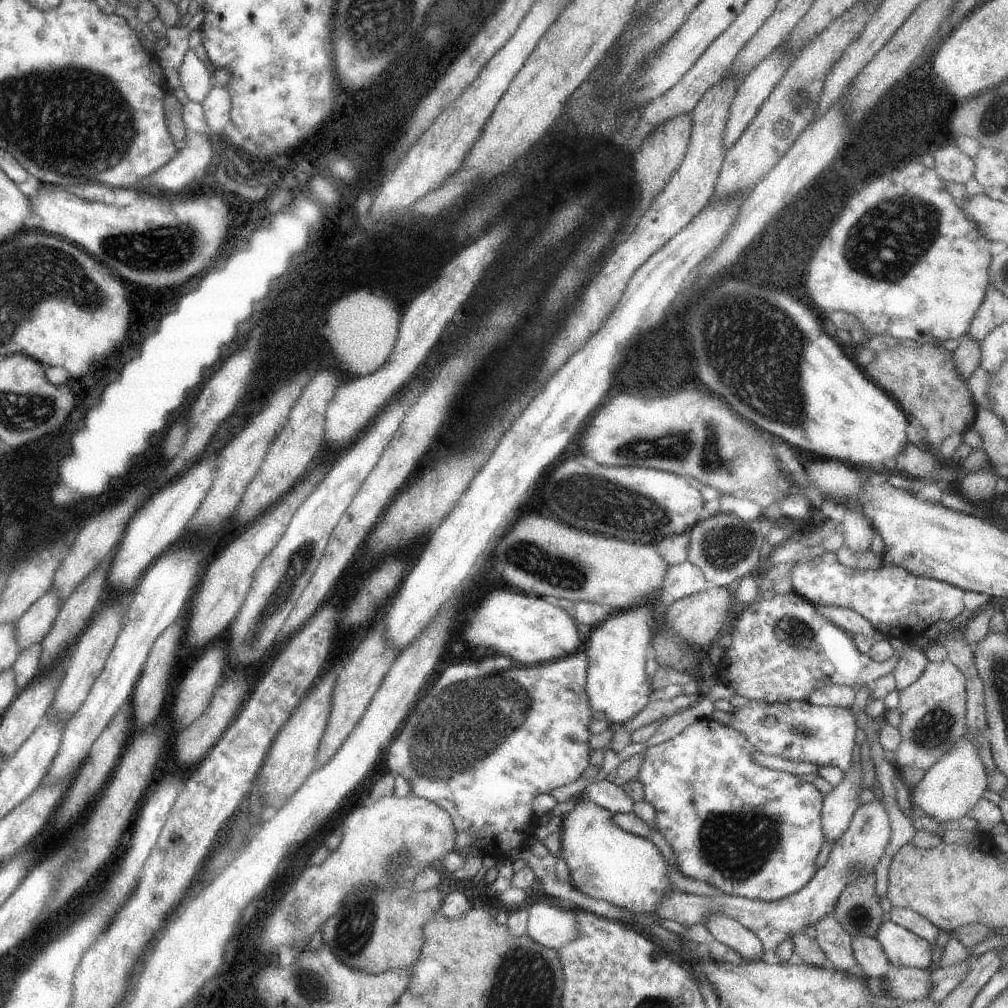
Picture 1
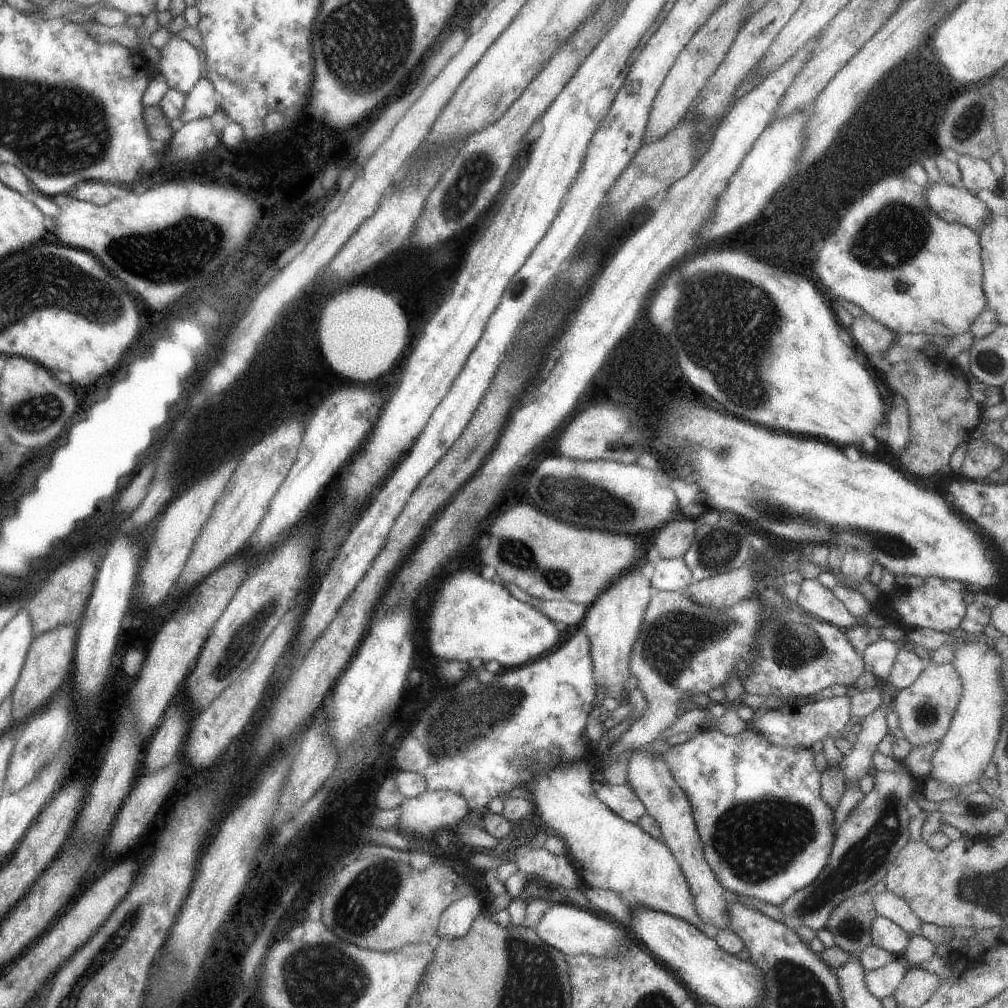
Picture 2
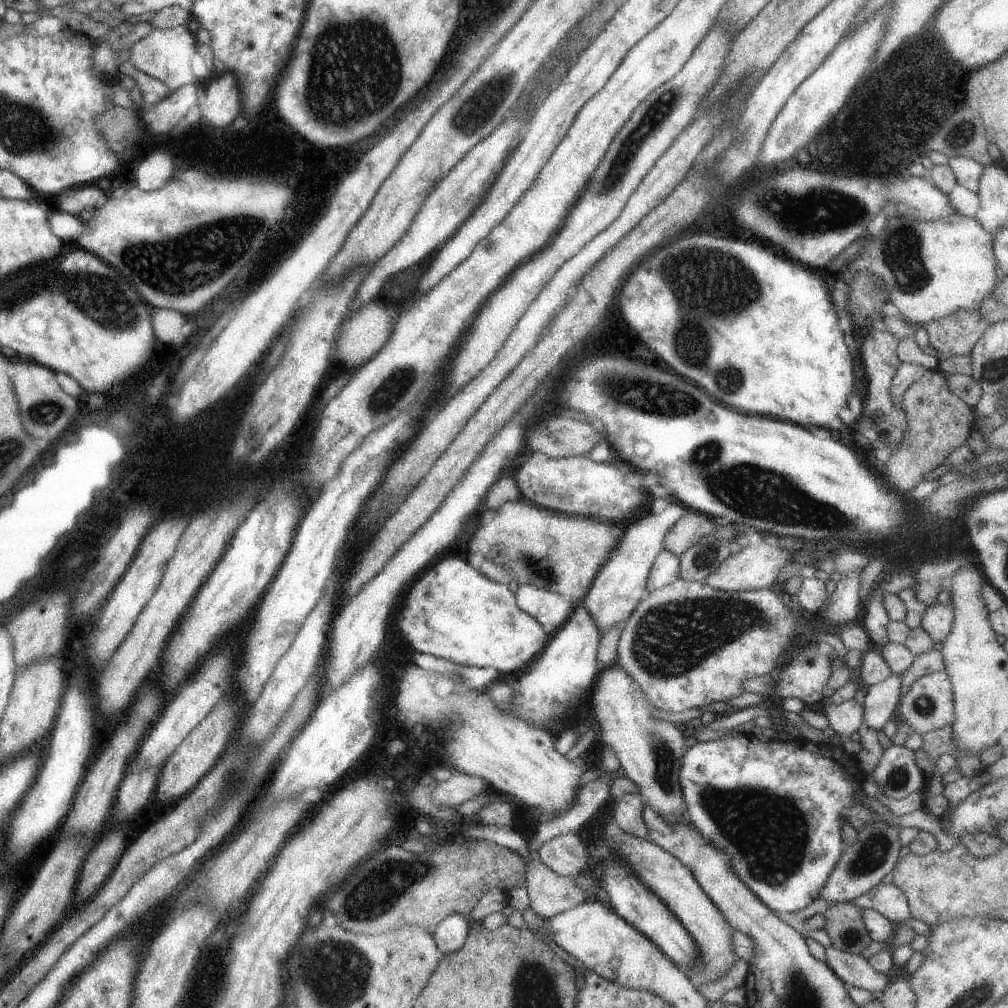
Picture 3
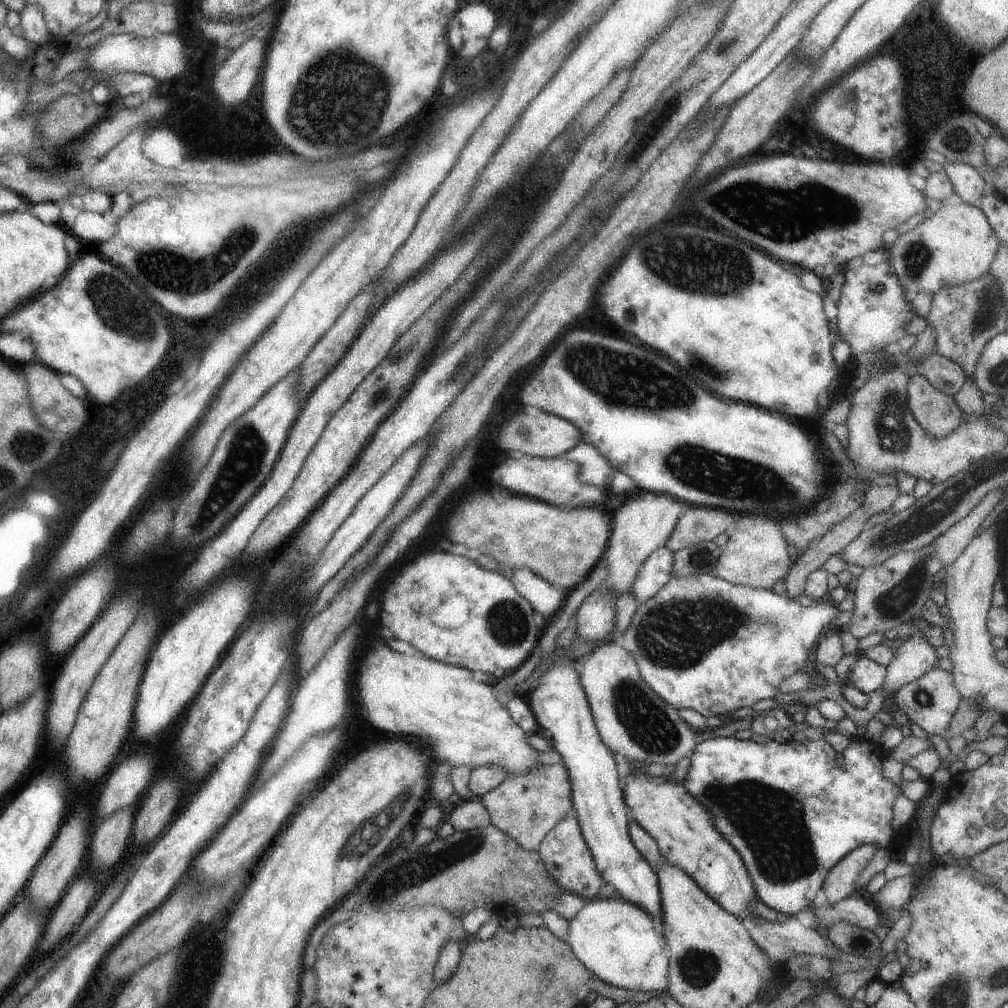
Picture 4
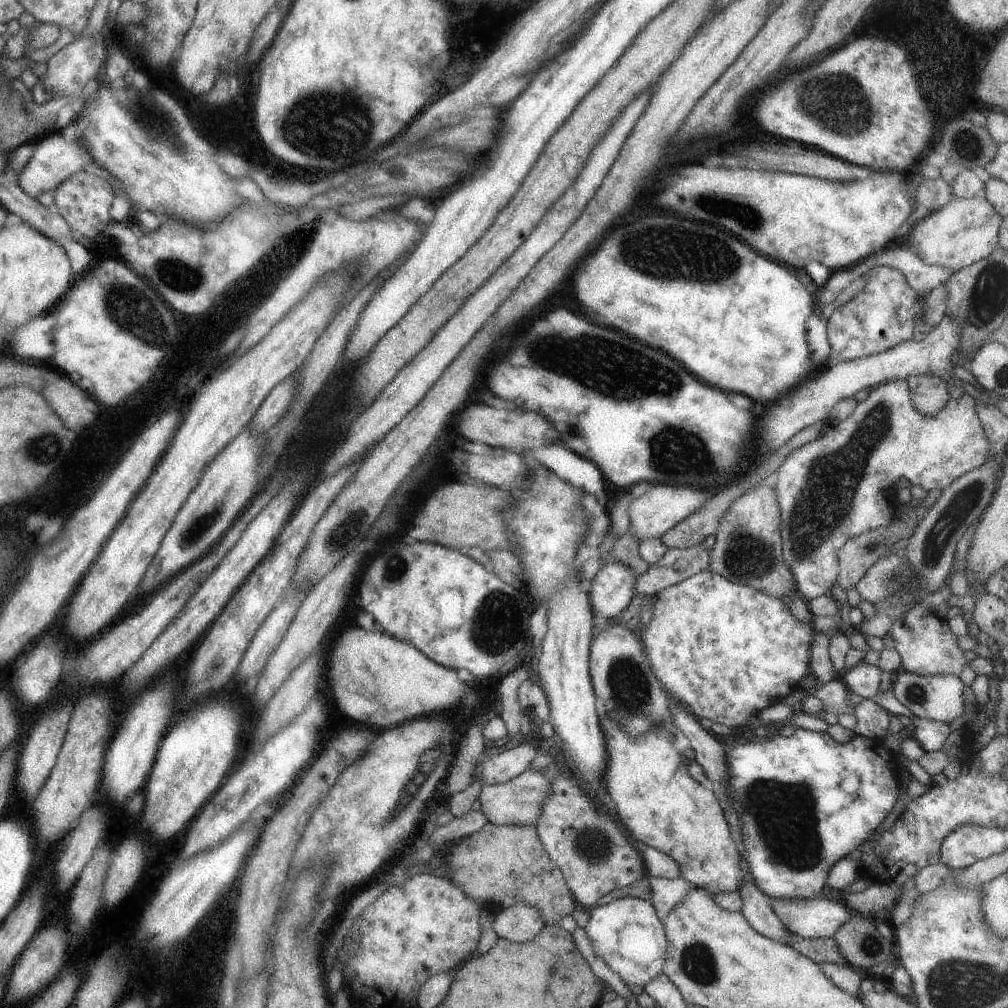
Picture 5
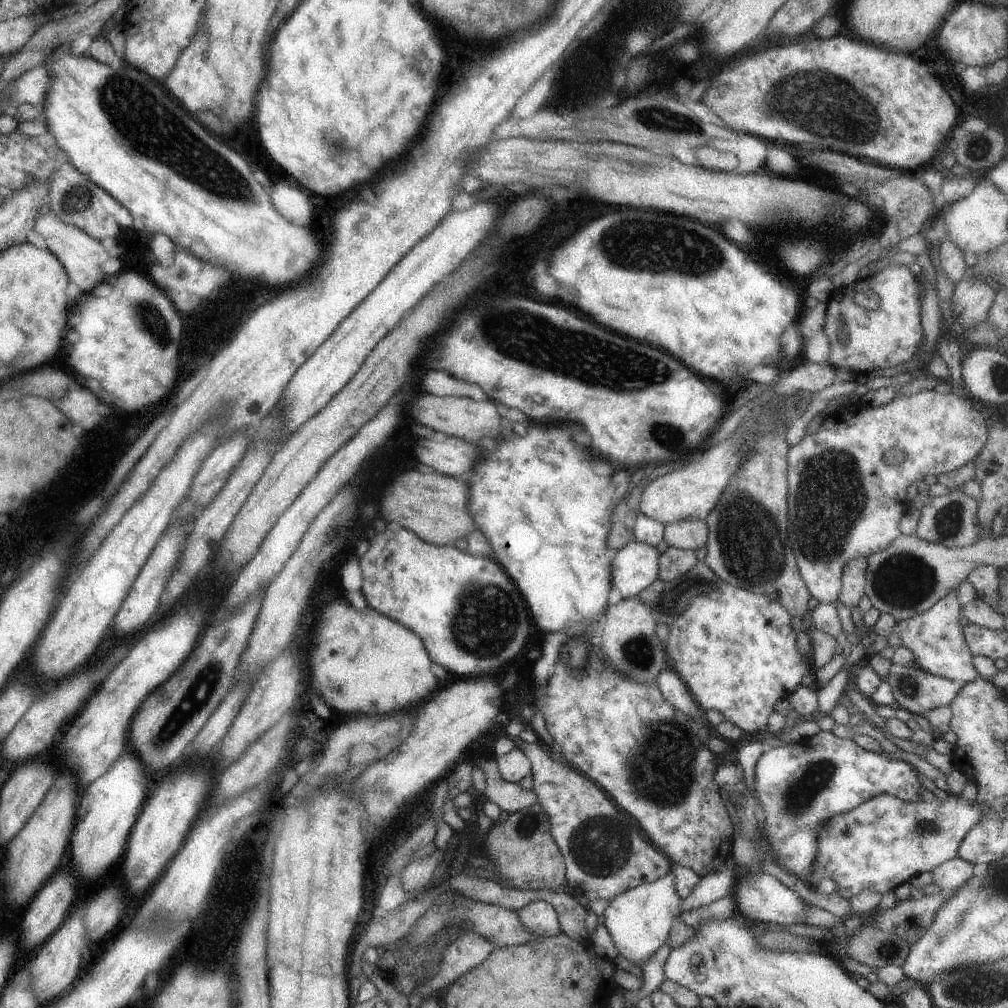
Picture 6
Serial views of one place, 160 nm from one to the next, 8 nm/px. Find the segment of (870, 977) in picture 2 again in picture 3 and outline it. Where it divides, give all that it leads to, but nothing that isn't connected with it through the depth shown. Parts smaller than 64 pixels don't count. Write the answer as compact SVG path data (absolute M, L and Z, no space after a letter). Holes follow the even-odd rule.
M831 945L824 948L825 964L841 979L845 986L857 987L872 992L881 992L886 986L888 978L875 972L861 955L834 949Z

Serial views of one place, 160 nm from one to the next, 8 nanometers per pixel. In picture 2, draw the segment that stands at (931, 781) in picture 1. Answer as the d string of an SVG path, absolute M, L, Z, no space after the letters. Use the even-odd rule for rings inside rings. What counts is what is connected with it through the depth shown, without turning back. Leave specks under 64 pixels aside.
M954 640L953 664L959 680L961 680L961 696L955 708L948 730L938 741L935 752L931 754L929 775L926 779L933 779L945 784L953 790L959 790L963 785L978 782L989 763L997 736L999 724L1005 704L1005 690L999 678L999 656L994 648L990 648L979 640Z

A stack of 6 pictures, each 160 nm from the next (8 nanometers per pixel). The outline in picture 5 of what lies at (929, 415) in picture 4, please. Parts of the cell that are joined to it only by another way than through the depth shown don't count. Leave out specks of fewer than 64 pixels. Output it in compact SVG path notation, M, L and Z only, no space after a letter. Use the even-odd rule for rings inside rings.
M923 374L905 380L913 406L924 415L934 415L949 398L942 378Z

